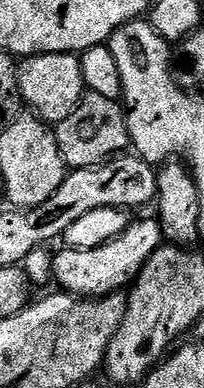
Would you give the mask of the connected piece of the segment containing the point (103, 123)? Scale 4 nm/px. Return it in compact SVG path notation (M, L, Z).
M87 92L83 100L65 118L65 122L54 125L57 146L61 150L61 158L68 169L96 168L108 164L116 156L126 153L131 148L131 135L127 125L127 113L119 100L101 98L101 94Z

